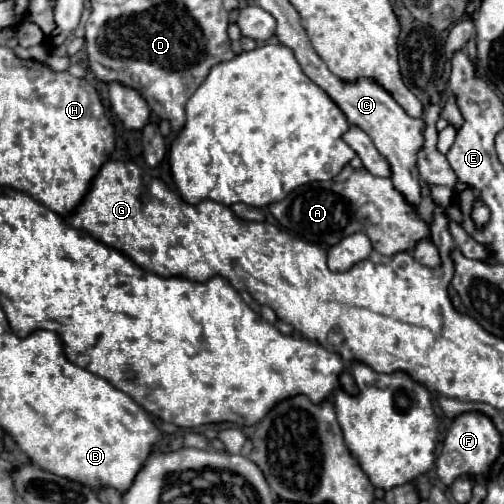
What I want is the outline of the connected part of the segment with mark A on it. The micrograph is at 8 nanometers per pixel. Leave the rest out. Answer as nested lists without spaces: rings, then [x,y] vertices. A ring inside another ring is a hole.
[[[346,165],[340,175],[330,181],[298,187],[268,209],[290,235],[310,241],[322,249],[336,245],[352,233],[366,233],[376,251],[392,257],[392,253],[412,253],[414,245],[422,241],[422,237],[430,237],[430,225],[420,217],[416,207],[410,209],[410,205],[402,201],[402,193],[394,189],[390,179],[376,177],[366,169],[352,169],[350,165]]]

